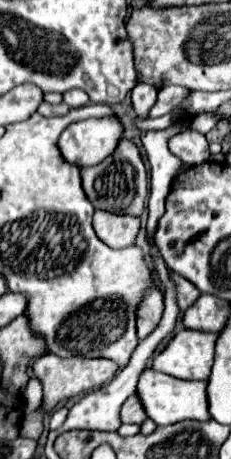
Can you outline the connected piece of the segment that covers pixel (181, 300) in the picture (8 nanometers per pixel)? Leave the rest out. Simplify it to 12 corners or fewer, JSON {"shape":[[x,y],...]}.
{"shape":[[171,272],[177,284],[179,310],[187,310],[201,292],[183,276]]}

